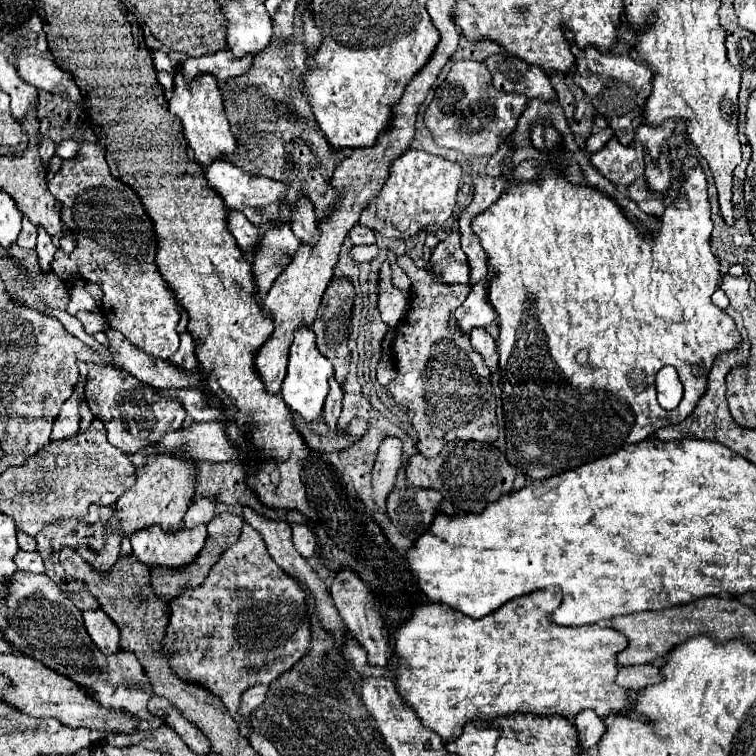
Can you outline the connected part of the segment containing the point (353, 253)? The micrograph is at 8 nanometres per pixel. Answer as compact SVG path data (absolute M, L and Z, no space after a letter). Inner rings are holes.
M358 245L350 249L350 259L354 259L356 263L364 263L364 261L372 261L378 255L378 247L376 245Z

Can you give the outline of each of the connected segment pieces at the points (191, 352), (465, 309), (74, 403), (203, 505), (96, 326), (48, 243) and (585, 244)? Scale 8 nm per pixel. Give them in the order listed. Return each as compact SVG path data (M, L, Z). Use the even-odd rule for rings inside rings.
M184 331L180 335L180 347L178 347L178 351L174 353L174 357L170 361L176 363L178 367L186 369L186 371L190 371L198 365L198 361L196 361L196 343L194 343L194 339L188 331Z
M480 281L470 289L470 295L456 309L454 317L466 335L474 329L484 329L494 321L494 309L486 301L486 281Z
M74 391L72 397L62 405L60 415L58 415L58 419L54 421L54 427L52 427L51 441L64 439L64 437L72 437L78 431L78 425L80 425L78 409L80 409L82 397L84 397L82 393Z
M198 497L186 511L184 515L184 527L196 527L196 525L206 525L208 521L214 519L216 511L216 497Z
M80 311L76 317L82 321L86 333L90 333L90 335L94 335L94 333L98 333L98 331L108 331L108 327L110 327L110 325L106 323L106 319L104 319L100 313Z
M38 227L38 243L36 243L36 251L40 257L40 267L42 269L50 269L50 261L54 257L54 243L50 239L50 235L46 235L46 231L42 231L42 227Z
M532 123L530 125L530 145L542 155L538 159L538 167L536 167L538 177L534 181L516 181L514 179L512 157L518 147L512 147L506 153L504 163L500 165L502 175L506 177L506 189L498 197L496 203L492 203L484 213L480 213L472 219L472 231L478 235L480 245L488 255L488 265L490 265L488 269L494 275L490 281L490 287L488 287L488 299L498 313L498 327L500 327L498 377L500 377L500 389L502 389L502 409L504 409L504 417L506 417L506 457L516 469L524 471L532 481L536 481L536 479L548 479L548 477L564 473L568 469L576 469L584 463L606 457L628 443L638 443L638 441L650 437L656 429L666 427L666 415L668 415L670 423L684 421L692 413L694 403L698 403L698 399L706 391L706 377L714 363L714 357L718 353L734 349L740 343L740 335L734 327L734 321L710 301L710 295L718 287L720 265L710 249L710 233L712 233L710 201L706 195L706 175L697 159L689 156L689 159L684 160L681 170L682 187L680 189L682 189L682 193L680 193L679 199L664 207L664 213L660 217L656 217L658 229L640 231L638 229L640 221L628 219L626 211L610 195L602 193L598 187L576 185L566 179L564 171L554 163L556 155L560 155L560 151L564 149L564 139L558 129L554 129L550 123ZM580 349L588 351L588 361L584 365L580 365L576 361L576 353ZM664 365L672 365L678 371L678 377L682 377L682 385L684 385L684 397L682 397L680 405L668 413L666 413L666 409L660 407L660 403L656 399L656 373Z

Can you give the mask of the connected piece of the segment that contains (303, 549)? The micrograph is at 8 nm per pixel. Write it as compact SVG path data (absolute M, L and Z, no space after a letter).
M294 523L292 525L292 539L294 539L294 547L298 549L298 553L302 557L312 557L316 551L316 537L314 531L306 525L306 523Z

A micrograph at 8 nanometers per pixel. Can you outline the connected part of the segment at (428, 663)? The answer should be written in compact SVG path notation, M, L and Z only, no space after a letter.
M552 587L552 589L542 589L542 591L536 591L536 593L530 593L530 595L522 595L518 599L512 599L510 603L504 603L502 609L482 617L482 619L470 619L458 611L452 611L448 609L446 605L434 605L434 603L426 603L426 605L420 605L412 611L412 617L402 621L392 633L390 633L390 643L392 643L392 657L390 657L390 663L386 667L374 667L368 663L368 655L366 651L360 647L360 643L350 635L346 633L344 635L344 641L342 641L342 659L344 663L340 665L344 675L348 675L350 669L354 669L362 679L366 677L378 677L378 675L390 675L390 679L394 681L398 693L402 695L402 699L416 711L422 727L438 733L446 743L448 741L454 741L460 737L462 733L462 725L468 721L468 719L484 719L484 721L494 721L494 719L500 719L500 717L508 717L512 713L528 713L528 715L542 715L542 717L550 717L550 715L562 715L562 717L574 717L578 711L584 711L584 709L594 709L598 711L600 717L608 717L608 713L628 713L630 711L630 703L628 703L628 693L626 689L614 685L614 677L618 673L618 665L616 665L616 653L622 651L626 647L626 637L622 637L622 633L618 631L612 631L610 627L600 627L600 625L584 625L584 627L562 627L562 625L556 625L548 619L548 615L560 605L562 601L562 591L558 587Z

